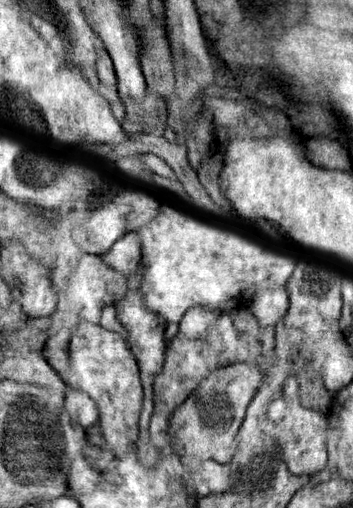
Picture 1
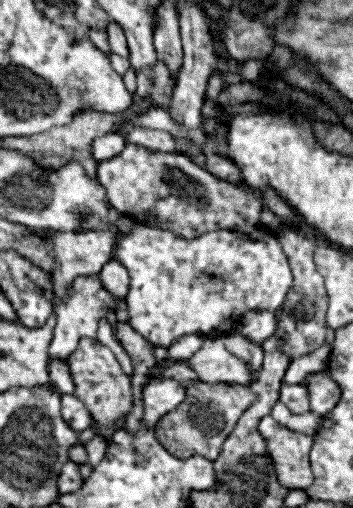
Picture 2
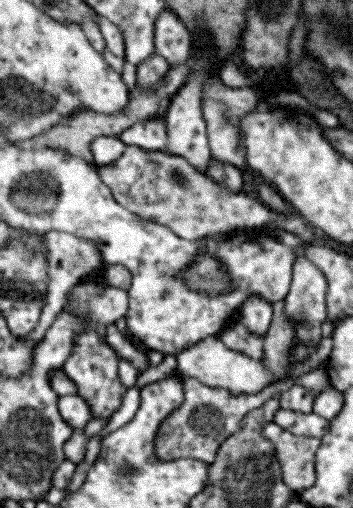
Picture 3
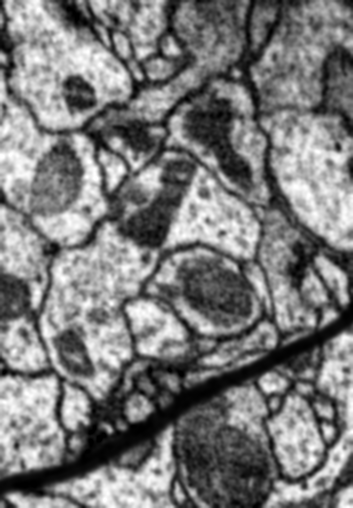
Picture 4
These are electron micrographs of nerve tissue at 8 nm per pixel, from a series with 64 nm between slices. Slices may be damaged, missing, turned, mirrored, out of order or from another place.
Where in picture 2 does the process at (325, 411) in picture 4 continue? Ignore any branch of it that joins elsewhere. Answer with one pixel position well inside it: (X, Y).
(325, 394)

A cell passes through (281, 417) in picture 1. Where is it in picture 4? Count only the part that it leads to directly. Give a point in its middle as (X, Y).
(296, 438)

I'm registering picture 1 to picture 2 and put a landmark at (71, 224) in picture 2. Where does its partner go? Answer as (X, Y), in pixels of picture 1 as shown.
(84, 202)

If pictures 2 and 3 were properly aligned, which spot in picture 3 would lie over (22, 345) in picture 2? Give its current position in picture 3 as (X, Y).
(14, 345)

